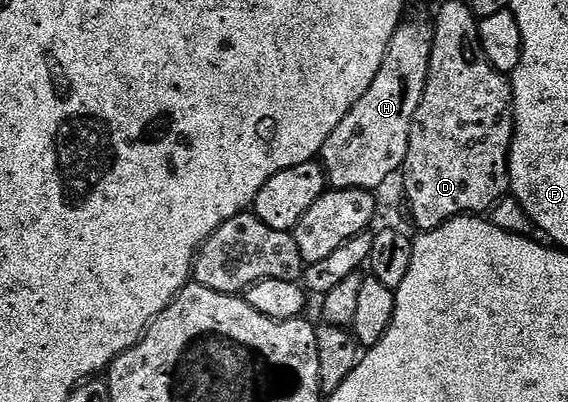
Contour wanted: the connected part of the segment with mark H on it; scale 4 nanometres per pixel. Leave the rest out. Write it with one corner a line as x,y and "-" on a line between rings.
402,19
401,25
395,30
391,38
391,46
387,46
387,54
383,58
383,66
379,66
379,74
375,74
375,82
367,86
367,94
351,106
347,118
335,126
335,130
327,138
321,148
319,157
323,165
328,183
334,189
363,188
377,190
377,187
398,167
404,165
405,155
409,153
409,135
415,114
419,110
419,102
425,93
425,83
431,62
433,49
434,25
425,20

